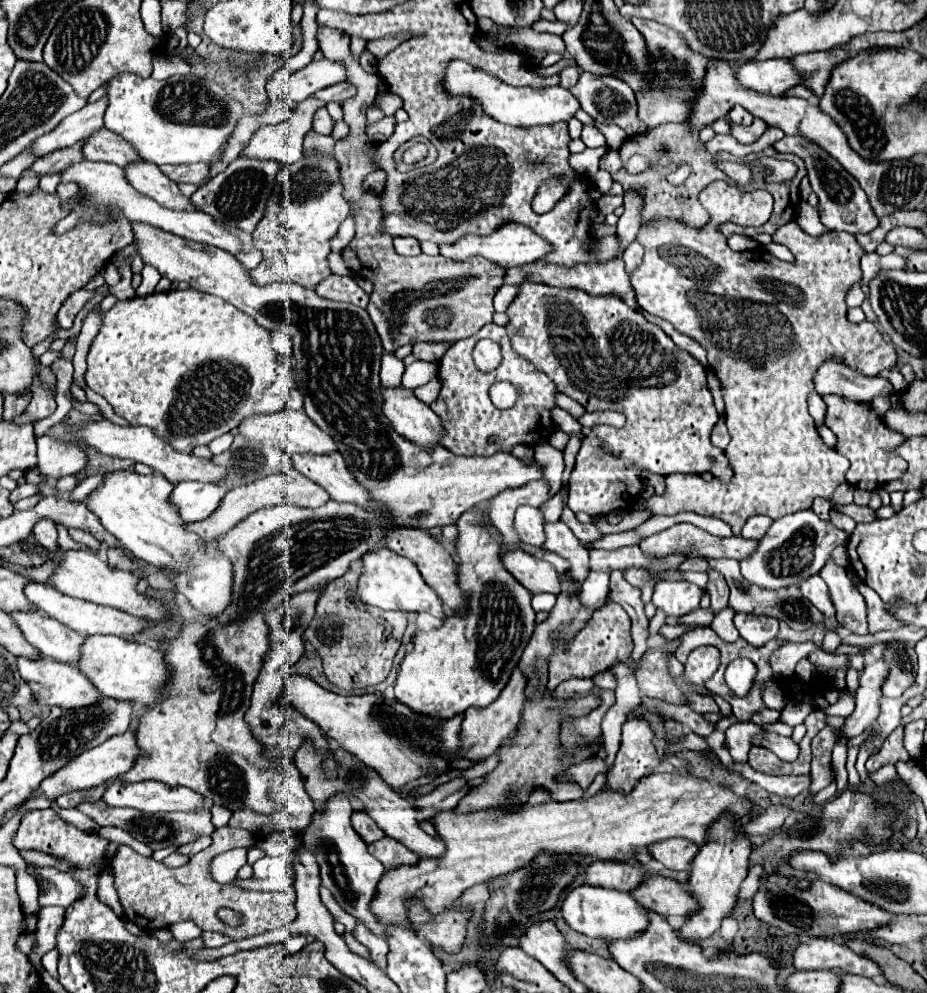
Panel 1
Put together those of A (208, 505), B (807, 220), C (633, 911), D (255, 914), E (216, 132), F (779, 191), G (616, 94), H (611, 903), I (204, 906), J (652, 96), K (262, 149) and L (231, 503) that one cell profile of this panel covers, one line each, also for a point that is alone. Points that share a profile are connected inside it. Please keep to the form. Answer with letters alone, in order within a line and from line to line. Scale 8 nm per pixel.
A
B
C H
D I
E
F
G
J
K
L

